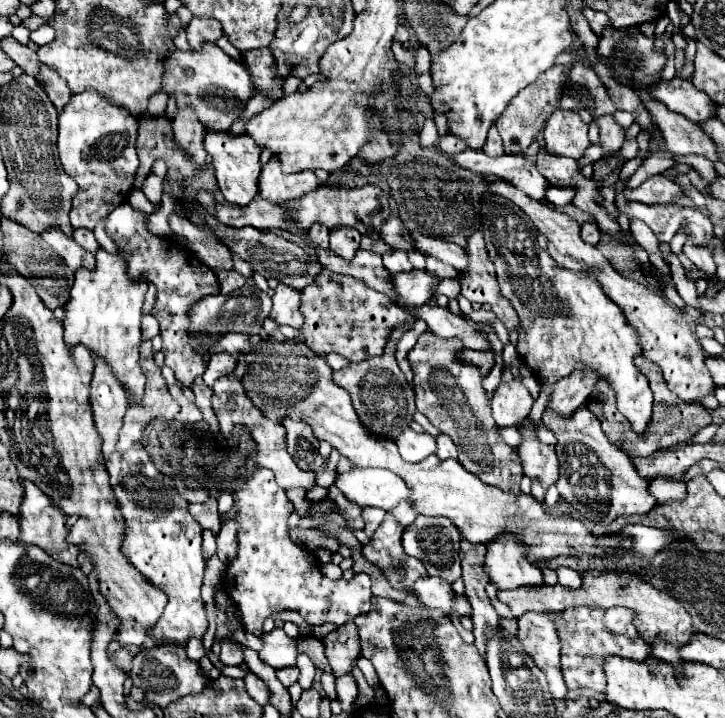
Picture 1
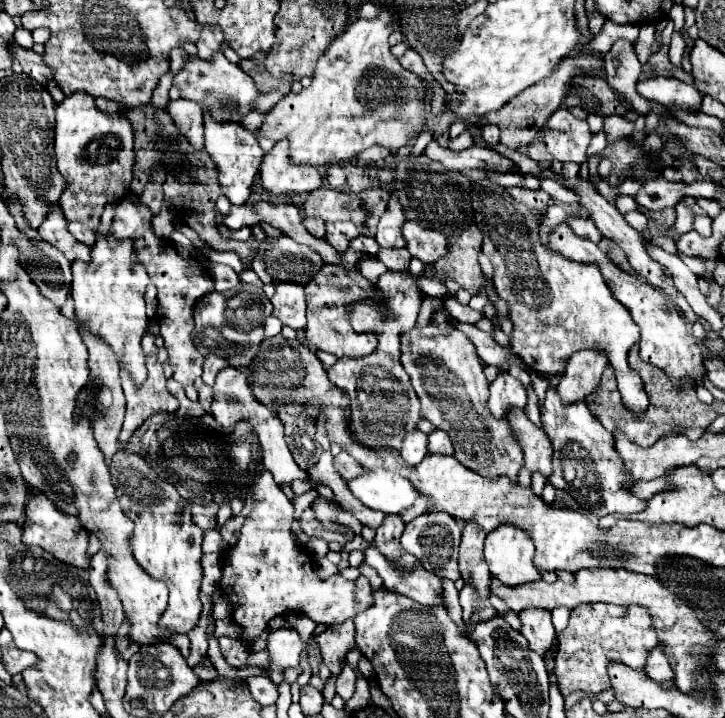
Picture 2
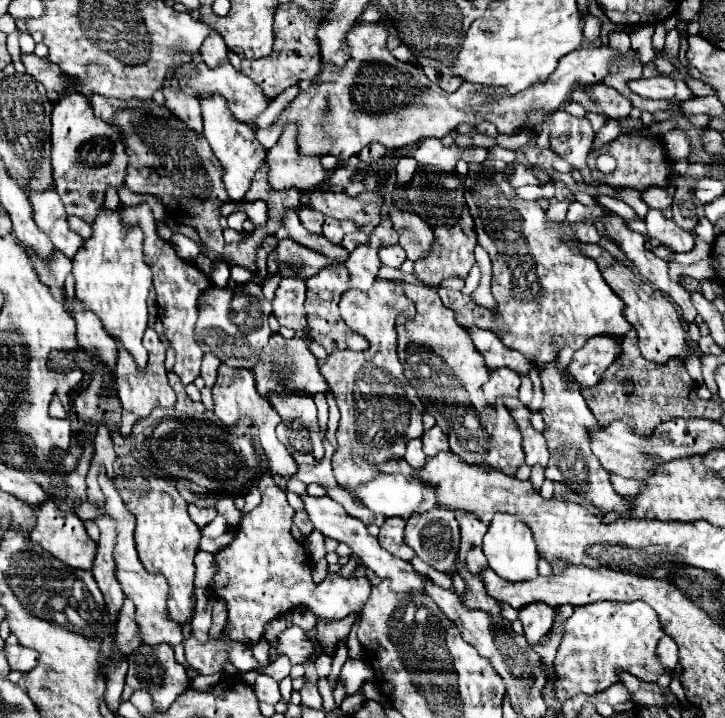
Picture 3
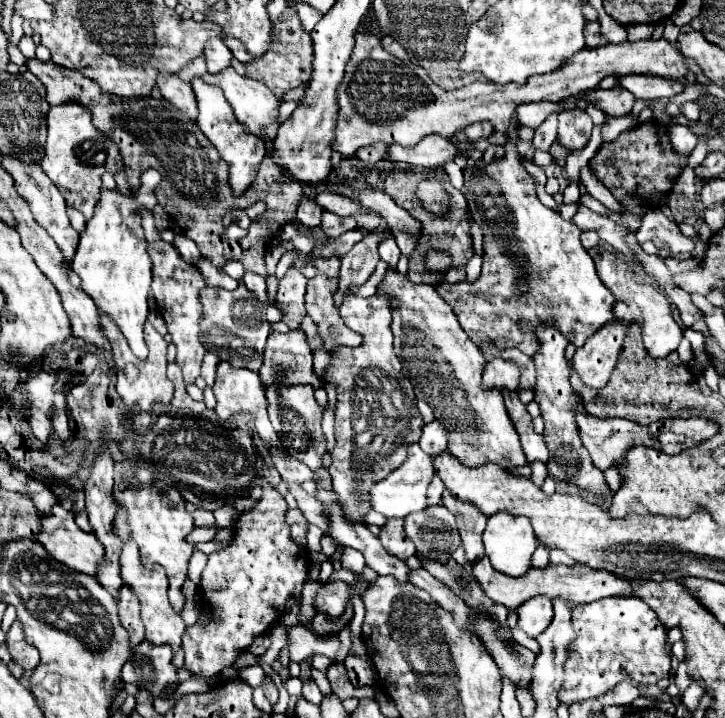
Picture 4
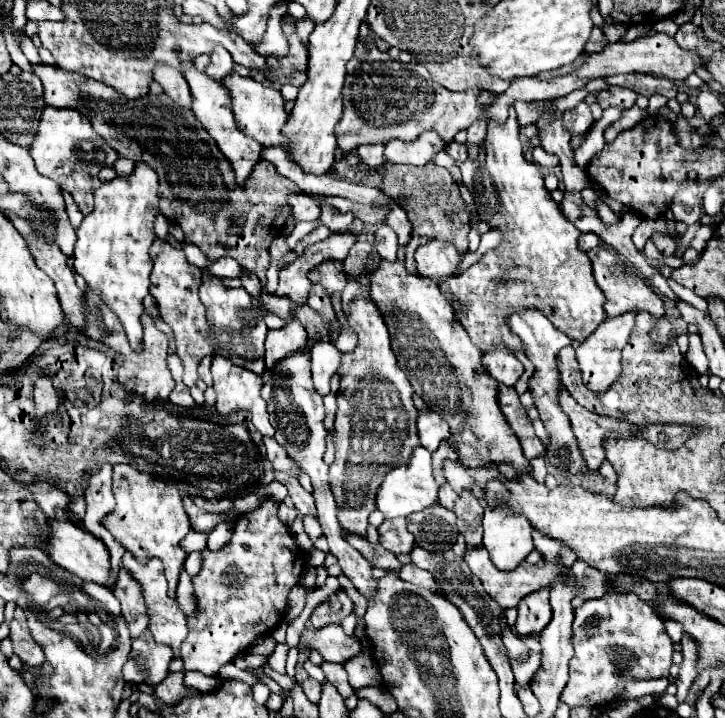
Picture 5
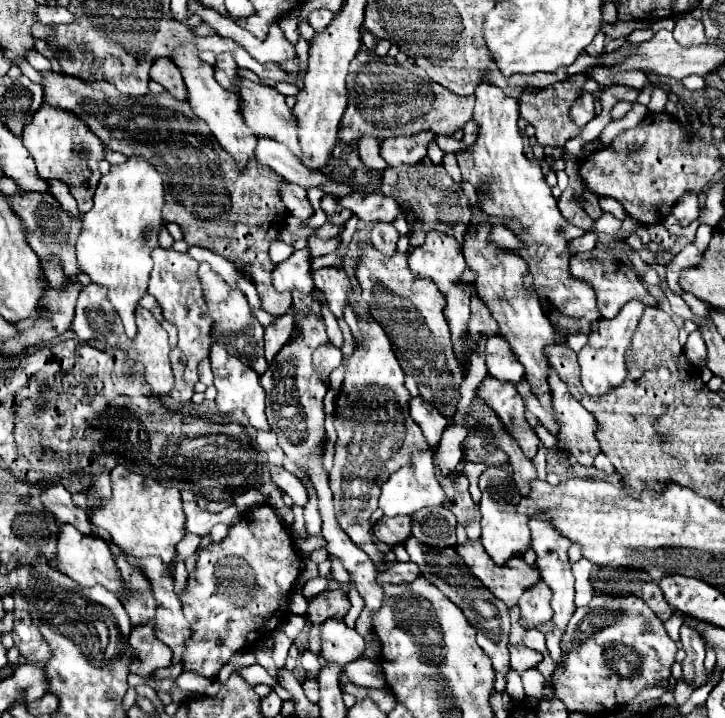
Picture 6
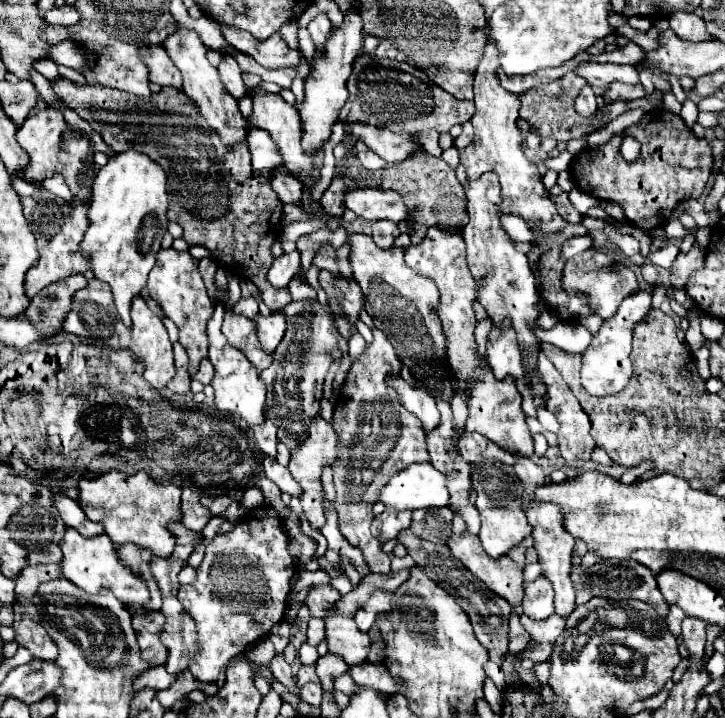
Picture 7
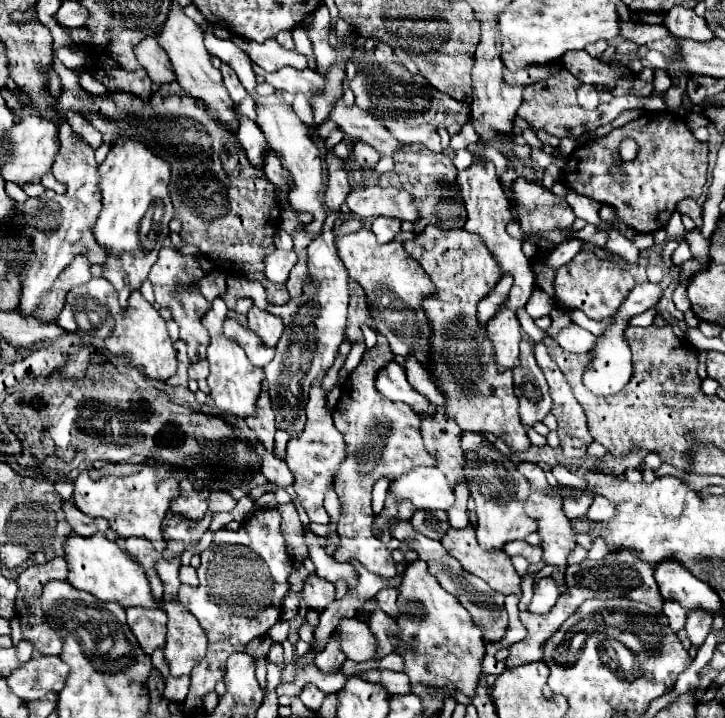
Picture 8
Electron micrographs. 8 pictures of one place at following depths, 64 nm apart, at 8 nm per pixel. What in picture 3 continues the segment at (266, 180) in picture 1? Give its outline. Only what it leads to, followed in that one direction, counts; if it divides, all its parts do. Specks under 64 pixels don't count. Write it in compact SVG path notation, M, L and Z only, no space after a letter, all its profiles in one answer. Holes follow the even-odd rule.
M286 124L276 146L272 146L266 154L266 162L270 166L268 180L276 190L282 188L312 190L328 176L320 162L322 156L300 154L296 142L298 140L296 128L298 128L296 124Z

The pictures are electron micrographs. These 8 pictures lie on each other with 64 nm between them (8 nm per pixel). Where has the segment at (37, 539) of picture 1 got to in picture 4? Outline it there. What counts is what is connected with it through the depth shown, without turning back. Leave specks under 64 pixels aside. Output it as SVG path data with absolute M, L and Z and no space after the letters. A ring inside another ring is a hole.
M62 506L52 508L52 516L42 516L42 532L38 534L38 542L48 550L48 554L58 560L60 564L88 574L92 578L96 578L98 572L98 564L104 560L104 546L96 540L94 534L88 534L84 530L80 530L74 522L74 514L64 510Z

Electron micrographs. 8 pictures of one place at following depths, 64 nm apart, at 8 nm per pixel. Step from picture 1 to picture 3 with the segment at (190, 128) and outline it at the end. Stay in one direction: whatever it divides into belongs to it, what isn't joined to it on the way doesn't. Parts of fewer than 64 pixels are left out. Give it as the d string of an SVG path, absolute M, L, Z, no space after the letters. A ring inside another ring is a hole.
M166 84L162 88L164 96L166 96L166 104L168 110L178 116L180 120L184 120L192 130L196 130L196 134L202 134L202 120L200 120L200 102L194 94L184 92L180 86L174 88L170 84Z

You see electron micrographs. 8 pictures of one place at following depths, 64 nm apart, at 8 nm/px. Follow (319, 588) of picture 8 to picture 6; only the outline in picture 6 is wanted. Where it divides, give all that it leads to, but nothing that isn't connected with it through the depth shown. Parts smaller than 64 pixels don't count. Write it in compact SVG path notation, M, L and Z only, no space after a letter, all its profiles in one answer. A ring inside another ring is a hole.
M324 590L308 600L308 620L324 622L328 618L344 618L348 608L348 596L342 590Z

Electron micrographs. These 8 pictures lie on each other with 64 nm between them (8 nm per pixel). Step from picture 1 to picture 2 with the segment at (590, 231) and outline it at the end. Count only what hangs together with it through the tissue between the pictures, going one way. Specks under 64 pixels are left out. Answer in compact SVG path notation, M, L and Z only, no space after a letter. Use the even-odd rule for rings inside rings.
M566 218L566 224L574 230L576 236L580 238L586 238L586 240L592 240L592 242L600 242L602 240L602 234L600 230L594 226L594 222L588 218L588 220L582 220L582 218Z

